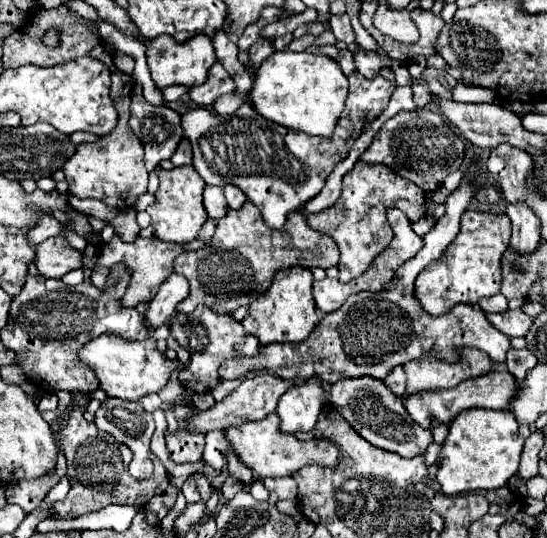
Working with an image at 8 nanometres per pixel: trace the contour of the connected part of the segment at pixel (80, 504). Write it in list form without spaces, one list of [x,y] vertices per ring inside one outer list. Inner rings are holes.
[[[72,391],[72,403],[76,405],[76,409],[72,409],[72,413],[68,417],[64,417],[62,429],[54,435],[58,449],[64,451],[64,455],[68,457],[66,477],[70,481],[70,493],[66,495],[66,499],[54,503],[54,507],[52,507],[54,509],[52,517],[56,517],[56,519],[74,519],[84,513],[100,511],[112,503],[144,507],[156,495],[160,481],[162,481],[162,491],[170,483],[164,465],[160,463],[160,459],[154,453],[150,453],[150,459],[154,463],[154,475],[148,479],[142,479],[142,481],[134,479],[128,473],[128,463],[132,461],[132,451],[124,443],[118,443],[112,435],[98,431],[96,425],[92,425],[84,419],[82,409],[88,407],[88,401],[90,401],[88,393]]]

